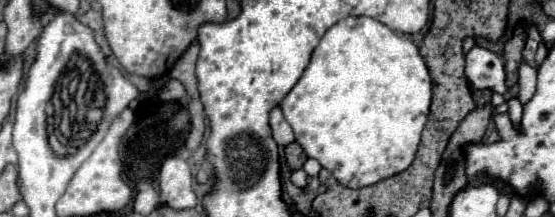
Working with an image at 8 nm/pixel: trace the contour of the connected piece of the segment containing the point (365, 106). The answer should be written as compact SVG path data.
M371 17L335 23L321 37L301 79L281 101L305 155L317 159L351 189L373 185L411 165L430 105L431 77L417 45Z

